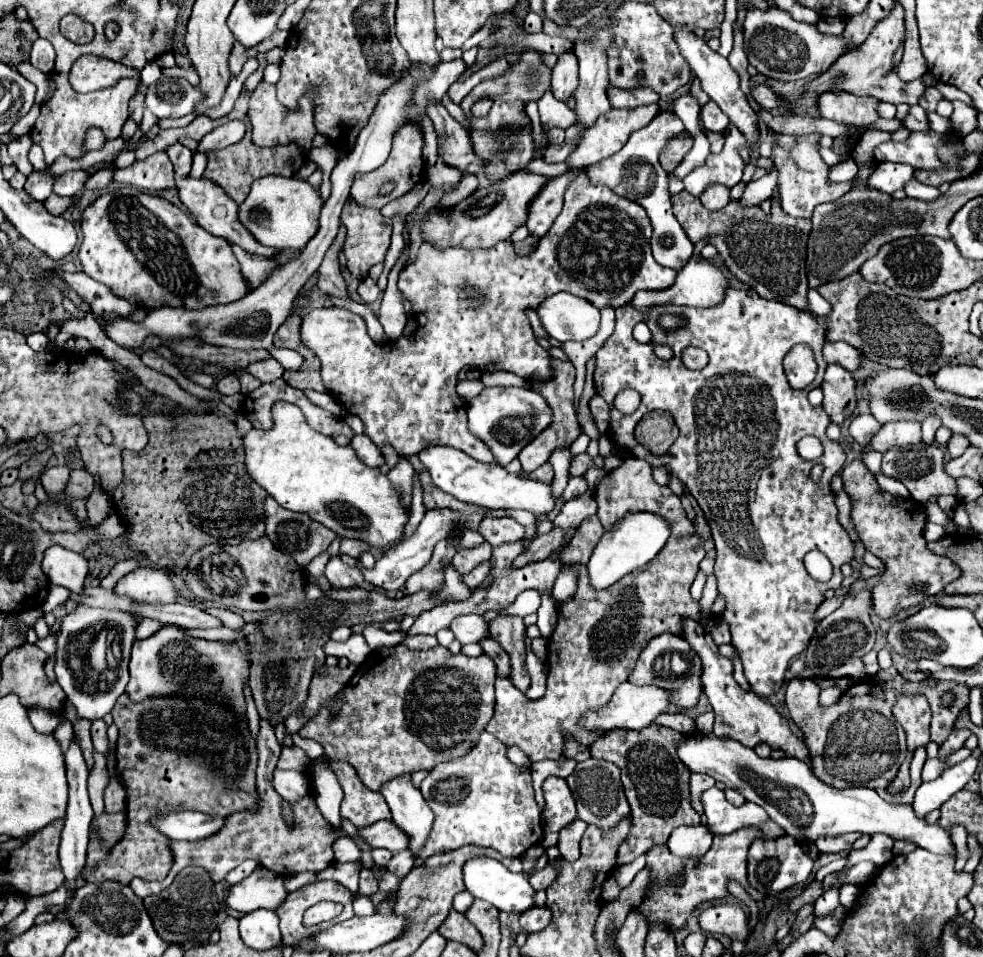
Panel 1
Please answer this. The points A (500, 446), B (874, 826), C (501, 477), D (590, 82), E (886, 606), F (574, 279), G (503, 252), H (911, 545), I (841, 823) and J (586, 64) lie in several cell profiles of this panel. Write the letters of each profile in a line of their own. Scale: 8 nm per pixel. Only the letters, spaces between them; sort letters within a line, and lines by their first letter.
A
B I
C
D J
E H
F G

